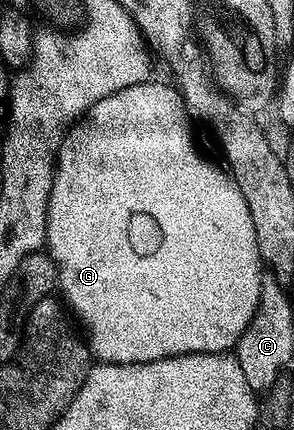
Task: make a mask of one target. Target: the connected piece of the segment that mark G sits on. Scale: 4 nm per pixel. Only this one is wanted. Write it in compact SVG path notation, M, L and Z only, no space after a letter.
M152 83L135 84L110 94L110 98L102 98L102 102L94 102L94 106L90 106L90 110L65 134L56 152L56 171L52 173L44 235L46 251L56 264L58 288L64 291L66 304L68 299L71 315L78 324L80 319L81 329L84 327L88 331L86 343L93 357L105 364L141 364L195 352L228 352L235 349L240 335L246 326L250 326L250 318L254 318L254 310L260 301L262 261L254 238L254 222L250 222L250 210L246 210L246 198L242 198L238 186L219 163L211 164L196 149L192 141L193 125L179 91L171 83Z

